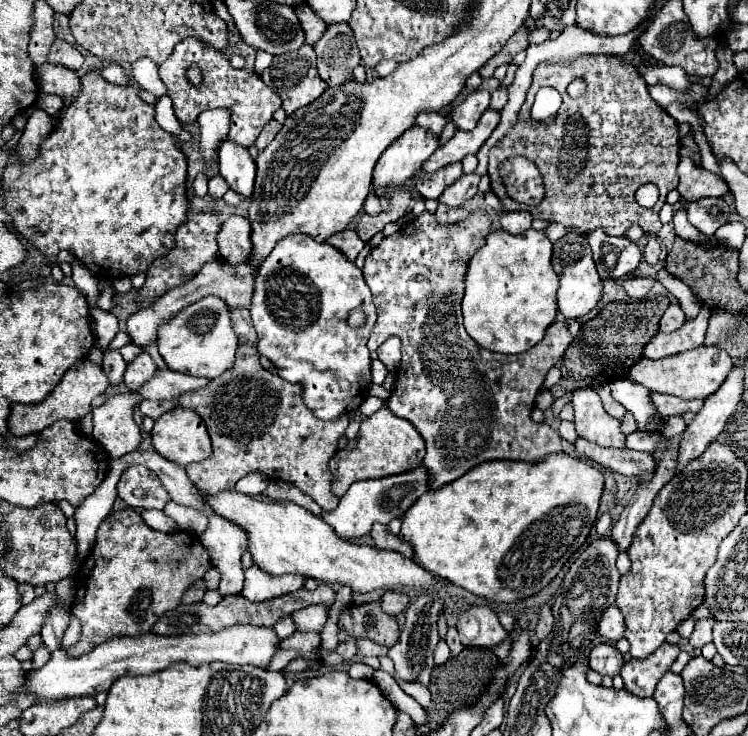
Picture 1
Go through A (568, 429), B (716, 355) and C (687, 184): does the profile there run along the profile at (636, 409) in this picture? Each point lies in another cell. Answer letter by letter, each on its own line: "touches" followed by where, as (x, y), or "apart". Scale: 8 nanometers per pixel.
A: apart
B: touches (638, 383)
C: apart

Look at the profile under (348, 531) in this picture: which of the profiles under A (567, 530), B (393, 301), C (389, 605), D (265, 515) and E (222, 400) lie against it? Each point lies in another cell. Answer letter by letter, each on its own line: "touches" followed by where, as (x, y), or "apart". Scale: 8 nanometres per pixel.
A: touches (414, 502)
B: touches (430, 474)
C: apart
D: touches (334, 530)
E: touches (335, 507)

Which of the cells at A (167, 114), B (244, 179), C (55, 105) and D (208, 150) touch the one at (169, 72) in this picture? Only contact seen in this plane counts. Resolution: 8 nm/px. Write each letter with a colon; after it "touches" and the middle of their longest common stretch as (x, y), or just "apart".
A: touches (173, 108)
B: touches (238, 144)
C: apart
D: touches (219, 108)

